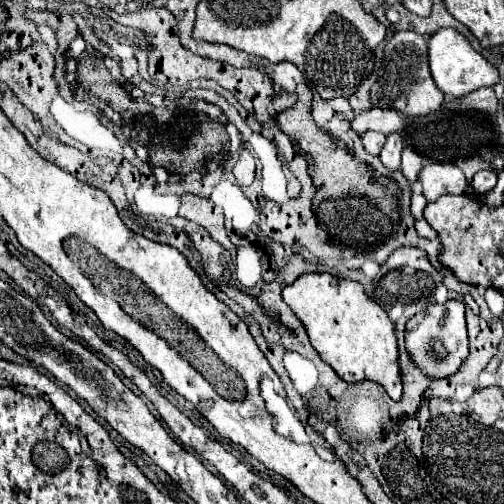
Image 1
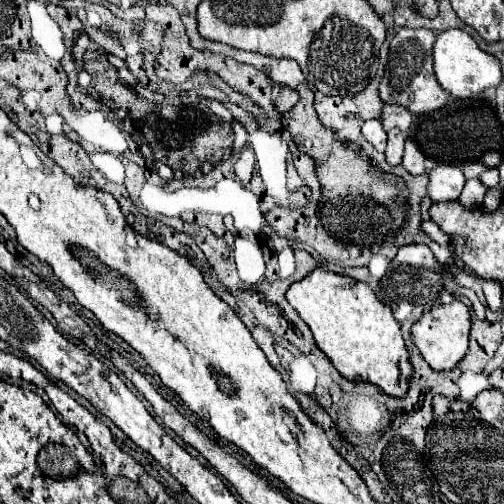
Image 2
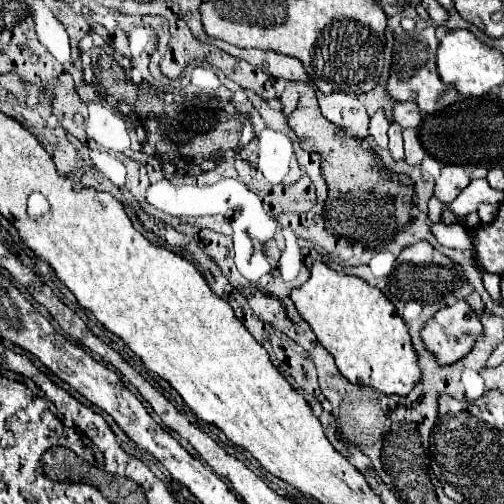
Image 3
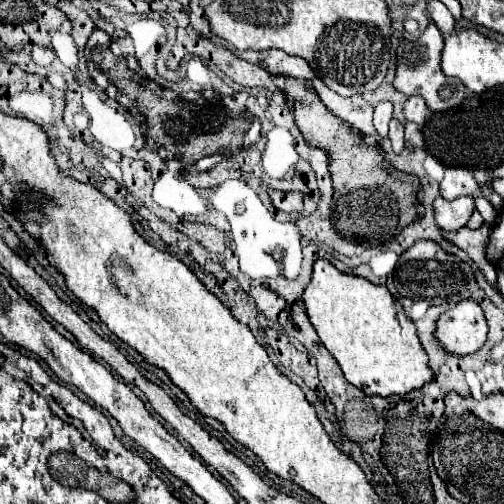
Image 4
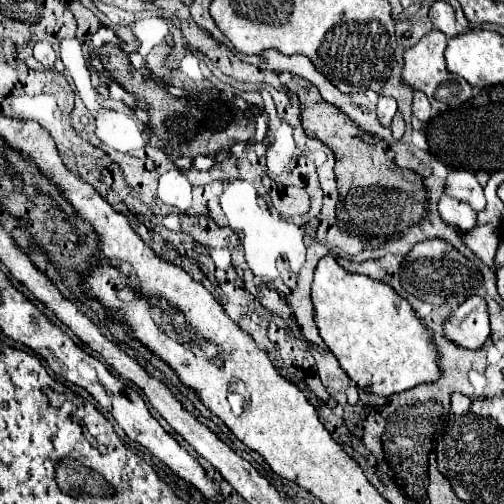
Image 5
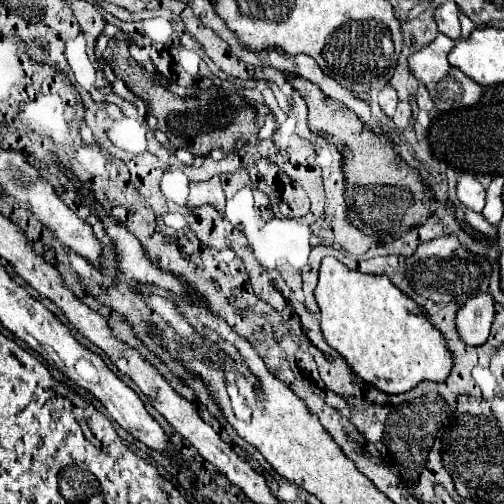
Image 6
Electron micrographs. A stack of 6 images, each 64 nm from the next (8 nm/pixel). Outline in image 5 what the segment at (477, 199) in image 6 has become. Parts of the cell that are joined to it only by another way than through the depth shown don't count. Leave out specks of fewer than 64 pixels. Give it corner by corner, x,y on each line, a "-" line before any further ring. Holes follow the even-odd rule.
450,170
444,180
444,192
452,198
468,202
476,212
482,212
486,208
484,190
478,184
476,176
468,170

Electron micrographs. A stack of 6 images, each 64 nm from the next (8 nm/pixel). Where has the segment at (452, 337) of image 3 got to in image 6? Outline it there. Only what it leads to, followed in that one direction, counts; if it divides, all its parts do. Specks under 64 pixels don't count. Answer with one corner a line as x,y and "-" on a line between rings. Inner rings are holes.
480,294
470,298
454,318
456,330
464,344
480,346
488,340
494,314
494,300
490,294

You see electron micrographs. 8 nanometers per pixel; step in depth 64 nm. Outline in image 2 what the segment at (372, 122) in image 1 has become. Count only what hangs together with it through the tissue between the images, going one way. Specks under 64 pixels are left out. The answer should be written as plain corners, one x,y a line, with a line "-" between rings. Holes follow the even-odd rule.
384,106
382,108
382,114
380,114
380,122
382,122
382,128
388,132
392,128
400,128
402,132
408,132
410,126
412,126
412,114
406,110
406,108
400,108
400,106

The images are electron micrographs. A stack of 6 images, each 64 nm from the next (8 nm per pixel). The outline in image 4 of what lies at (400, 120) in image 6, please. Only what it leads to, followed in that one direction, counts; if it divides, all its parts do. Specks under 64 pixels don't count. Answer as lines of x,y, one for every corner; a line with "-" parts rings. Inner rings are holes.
400,120
390,122
390,142
394,154
400,154
404,148
404,124

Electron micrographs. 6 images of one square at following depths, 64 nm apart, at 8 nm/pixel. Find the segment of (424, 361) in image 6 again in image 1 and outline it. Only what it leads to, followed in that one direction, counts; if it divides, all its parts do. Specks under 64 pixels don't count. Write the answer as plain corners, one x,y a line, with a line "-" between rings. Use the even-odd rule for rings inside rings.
302,274
294,284
282,290
282,300
304,324
314,350
342,380
370,380
384,386
392,400
402,398
394,324
384,308
364,294
362,284
332,274

